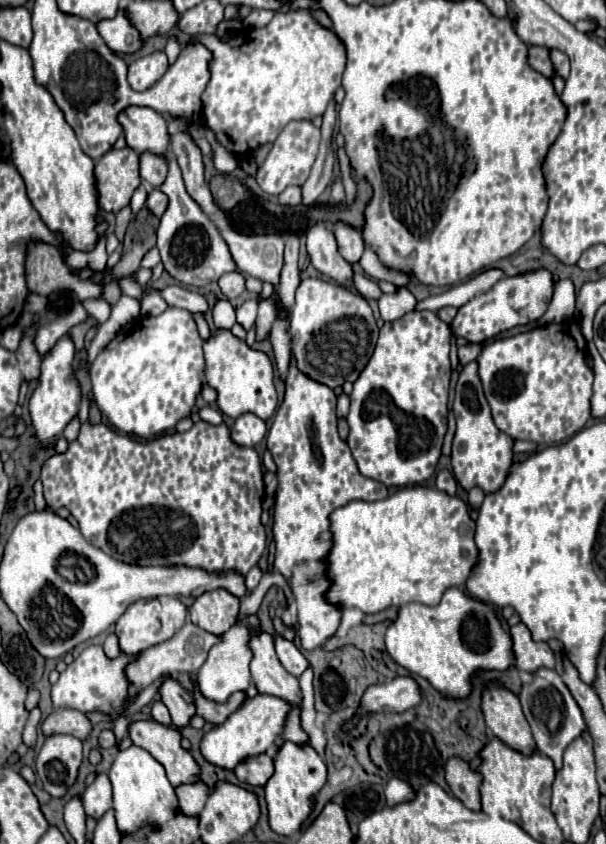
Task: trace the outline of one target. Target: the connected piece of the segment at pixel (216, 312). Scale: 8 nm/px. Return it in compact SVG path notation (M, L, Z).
M217 298L211 308L211 314L213 314L215 326L219 328L231 328L235 324L235 308L227 298Z

